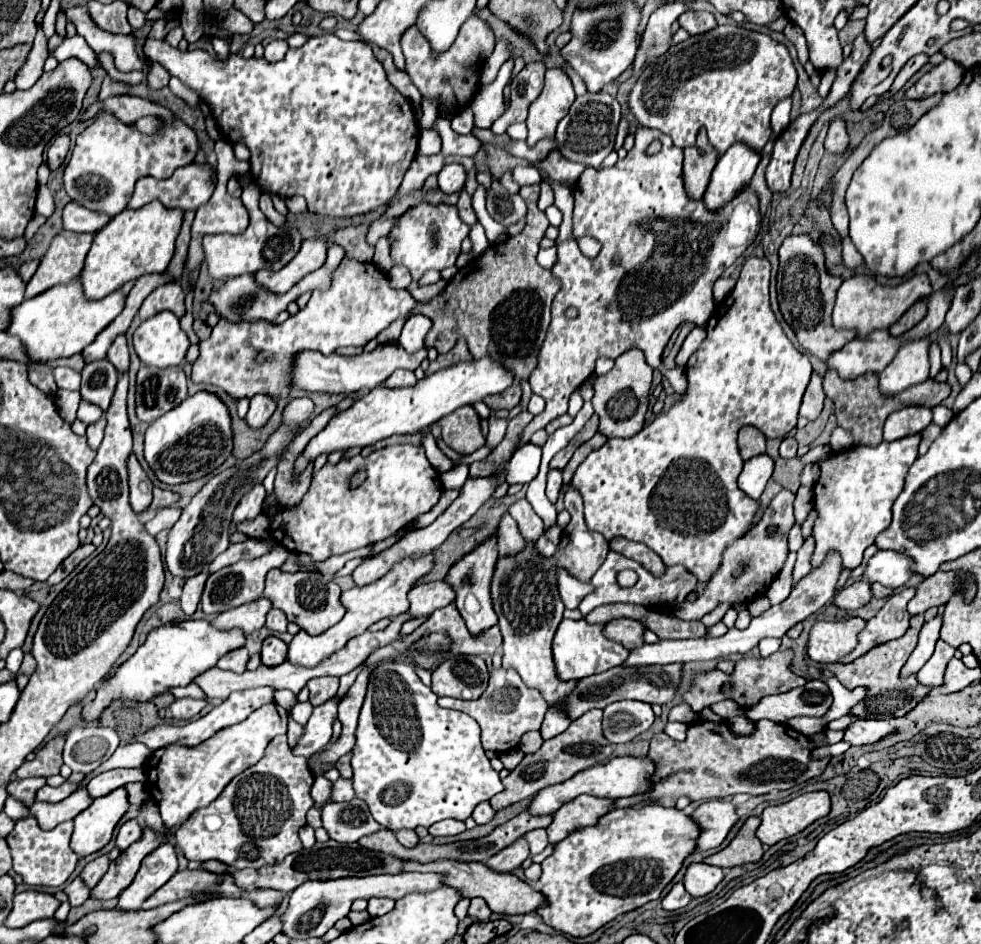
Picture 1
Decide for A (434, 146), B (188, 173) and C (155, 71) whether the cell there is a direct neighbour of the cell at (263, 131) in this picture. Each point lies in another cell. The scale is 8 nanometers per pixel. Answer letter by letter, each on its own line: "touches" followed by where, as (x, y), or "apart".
A: touches (418, 141)
B: apart
C: touches (162, 66)

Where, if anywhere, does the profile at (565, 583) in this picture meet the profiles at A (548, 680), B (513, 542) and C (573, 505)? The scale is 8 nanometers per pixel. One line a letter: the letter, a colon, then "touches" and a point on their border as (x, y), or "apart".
A: touches (557, 587)
B: apart
C: touches (570, 573)

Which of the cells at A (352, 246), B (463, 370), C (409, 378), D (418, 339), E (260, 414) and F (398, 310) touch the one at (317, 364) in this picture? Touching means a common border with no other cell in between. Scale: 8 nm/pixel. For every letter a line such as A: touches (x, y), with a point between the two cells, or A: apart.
A: apart
B: touches (374, 387)
C: touches (395, 371)
D: touches (409, 351)
E: apart
F: touches (301, 351)

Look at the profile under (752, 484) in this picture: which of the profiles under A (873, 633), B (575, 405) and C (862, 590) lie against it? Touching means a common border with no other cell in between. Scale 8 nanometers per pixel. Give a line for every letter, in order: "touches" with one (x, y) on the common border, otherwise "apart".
A: apart
B: apart
C: apart

